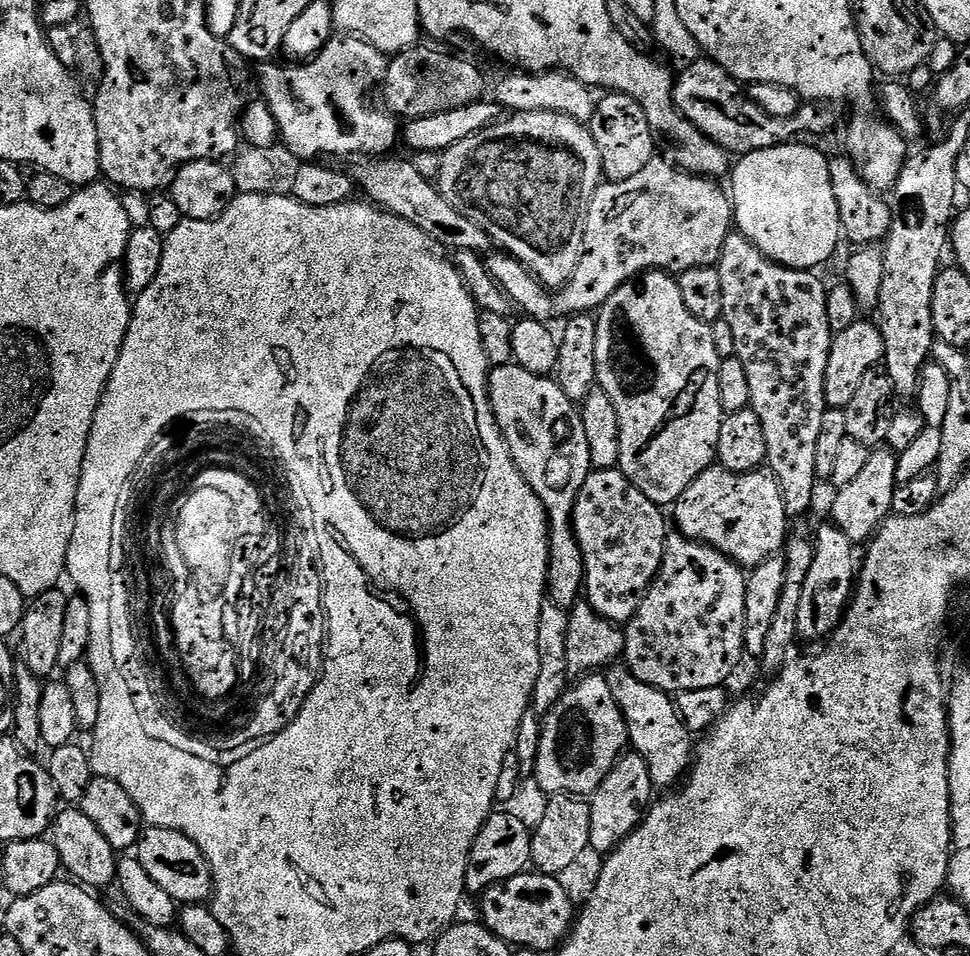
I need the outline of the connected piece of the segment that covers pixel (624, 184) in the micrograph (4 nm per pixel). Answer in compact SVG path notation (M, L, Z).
M668 158L651 160L638 174L634 174L634 178L604 182L597 188L588 207L584 227L584 253L566 284L555 290L547 288L521 260L515 260L503 250L493 251L487 257L490 274L498 286L506 290L513 305L524 311L521 313L527 319L553 322L573 314L595 313L610 298L610 294L614 294L614 290L626 286L626 282L646 272L679 274L702 266L719 265L722 246L726 246L728 233L734 228L734 213L729 193L725 189L723 192L712 180L715 179L677 168Z

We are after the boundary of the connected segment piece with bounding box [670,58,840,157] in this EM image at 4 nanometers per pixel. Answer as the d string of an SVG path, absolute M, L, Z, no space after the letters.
M701 58L687 65L680 77L675 77L670 88L671 99L676 101L676 109L681 112L708 140L713 140L725 153L736 152L737 157L750 154L754 150L770 150L780 144L793 143L803 132L812 136L824 136L836 128L840 112L832 102L801 103L798 114L783 120L774 118L748 97L741 81L736 80L725 68L719 68L714 61Z

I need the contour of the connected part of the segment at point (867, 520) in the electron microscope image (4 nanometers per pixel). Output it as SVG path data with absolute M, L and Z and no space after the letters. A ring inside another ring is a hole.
M888 446L881 447L869 455L866 467L850 482L850 486L839 489L832 500L831 523L838 525L846 536L857 546L864 546L871 541L872 537L884 521L893 515L892 503L894 502L894 490L896 489L896 475L898 474L897 453L891 452Z

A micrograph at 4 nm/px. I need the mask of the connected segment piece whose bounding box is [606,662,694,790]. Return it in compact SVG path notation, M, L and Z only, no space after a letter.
M624 662L611 665L607 669L606 679L610 694L614 694L624 715L628 727L628 743L646 762L646 770L650 770L653 785L657 789L675 789L685 779L694 759L694 734L682 722L675 699L654 686L646 686L646 682L638 682L638 678L634 678Z

